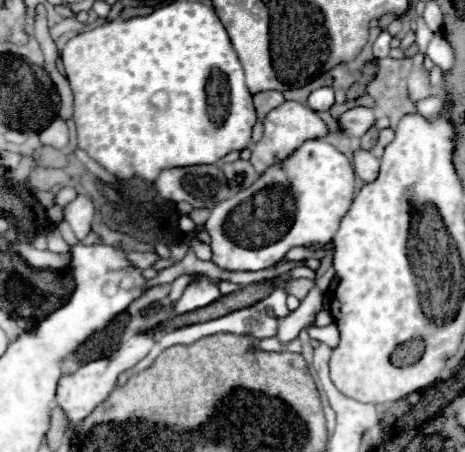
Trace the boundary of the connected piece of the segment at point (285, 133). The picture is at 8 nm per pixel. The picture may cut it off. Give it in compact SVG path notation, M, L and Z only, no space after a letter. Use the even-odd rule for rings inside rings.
M284 102L278 108L274 108L266 120L264 120L264 136L262 140L252 148L252 166L256 168L258 174L262 174L268 166L288 158L298 146L302 146L306 140L310 138L320 138L326 136L328 128L326 124L318 118L318 114L314 110L310 110L308 106L300 104L300 102Z

